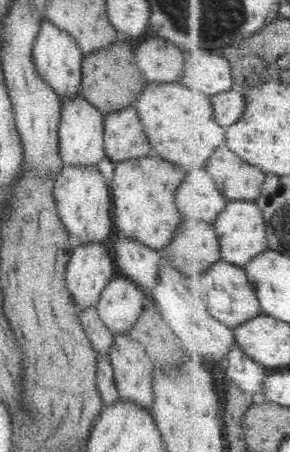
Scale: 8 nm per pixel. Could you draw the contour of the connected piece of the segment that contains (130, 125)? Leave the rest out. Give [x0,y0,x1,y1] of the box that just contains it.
[102,106,151,163]

